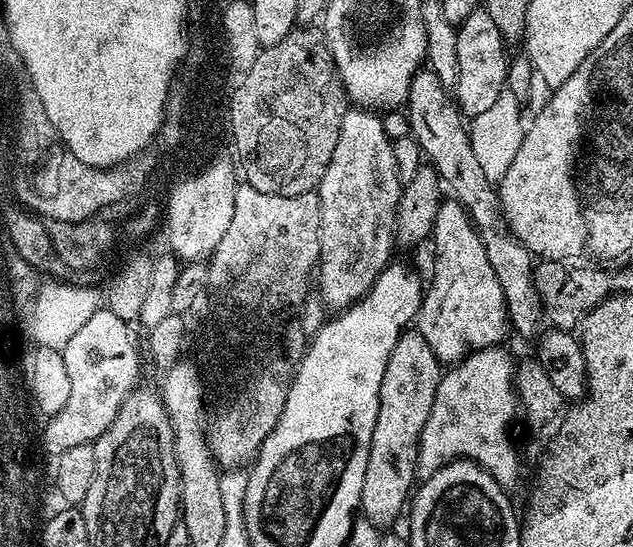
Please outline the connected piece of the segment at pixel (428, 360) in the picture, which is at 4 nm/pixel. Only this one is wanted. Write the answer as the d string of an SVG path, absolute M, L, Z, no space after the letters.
M410 328L398 339L392 356L388 356L388 368L380 380L380 404L376 412L376 428L372 432L372 448L368 452L368 468L364 472L361 513L376 527L390 526L398 517L403 517L412 491L418 478L418 437L424 432L424 420L432 412L432 400L436 400L436 388L440 384L444 370L438 361L436 352L428 348L428 340L419 334L417 329Z

